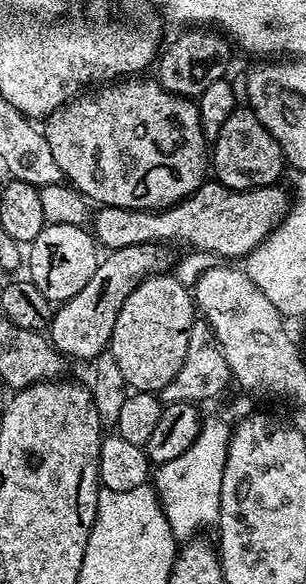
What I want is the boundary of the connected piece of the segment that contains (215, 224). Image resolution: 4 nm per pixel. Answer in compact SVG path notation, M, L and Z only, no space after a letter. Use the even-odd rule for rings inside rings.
M208 180L183 202L159 212L101 205L91 219L90 230L95 241L108 250L130 248L146 242L189 242L188 246L193 251L203 251L220 257L217 258L220 260L244 260L252 250L270 238L273 230L287 216L290 194L282 187L273 184L259 186L257 190L232 190L218 181Z

